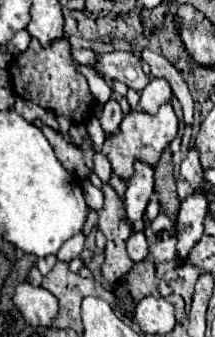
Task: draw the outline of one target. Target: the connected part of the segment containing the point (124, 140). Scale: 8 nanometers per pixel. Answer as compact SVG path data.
M171 103L161 105L161 109L157 111L157 115L149 115L143 111L131 111L123 117L121 129L117 135L105 139L105 145L101 149L101 153L109 159L113 173L119 175L123 181L133 177L133 163L135 161L143 161L147 165L155 165L163 153L163 149L177 137L177 117L173 113Z

